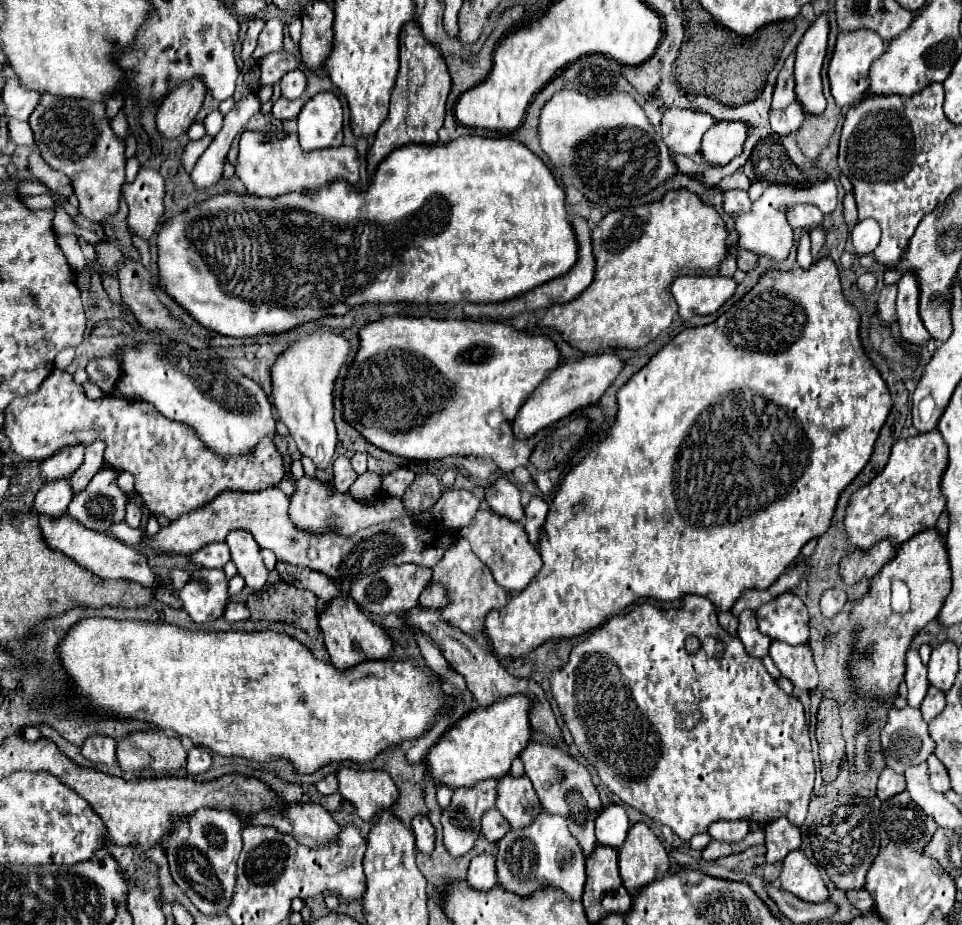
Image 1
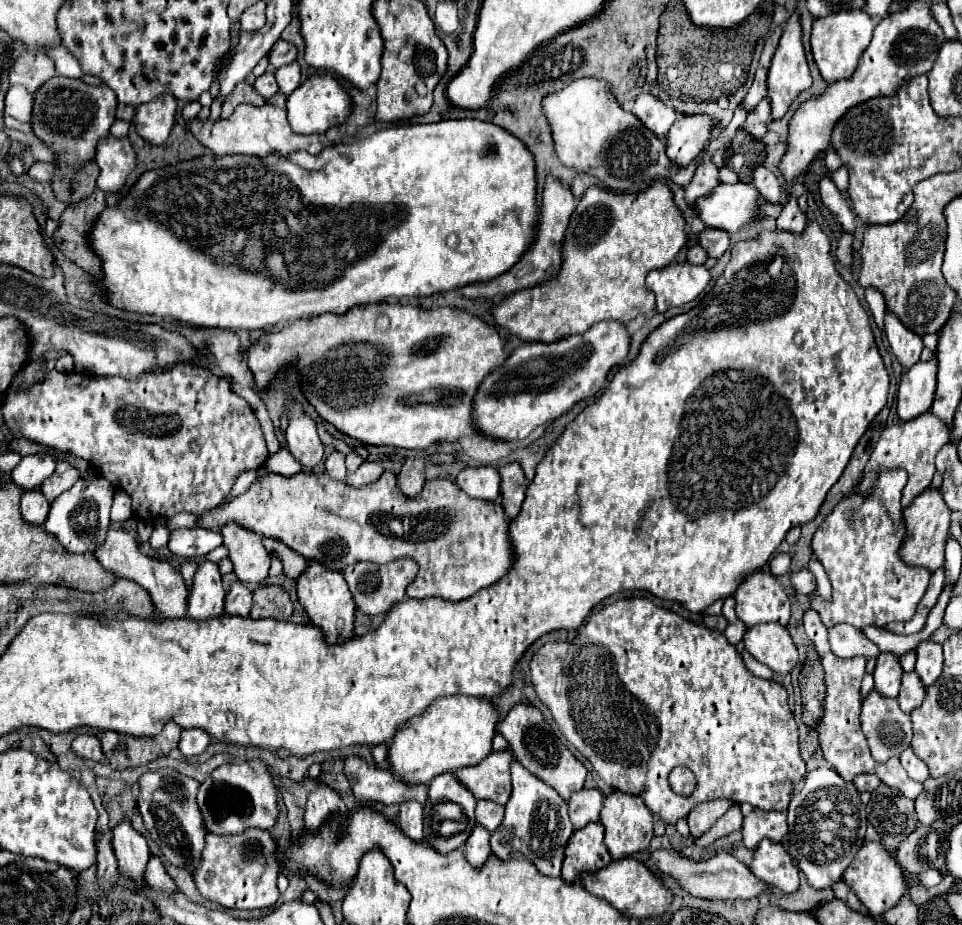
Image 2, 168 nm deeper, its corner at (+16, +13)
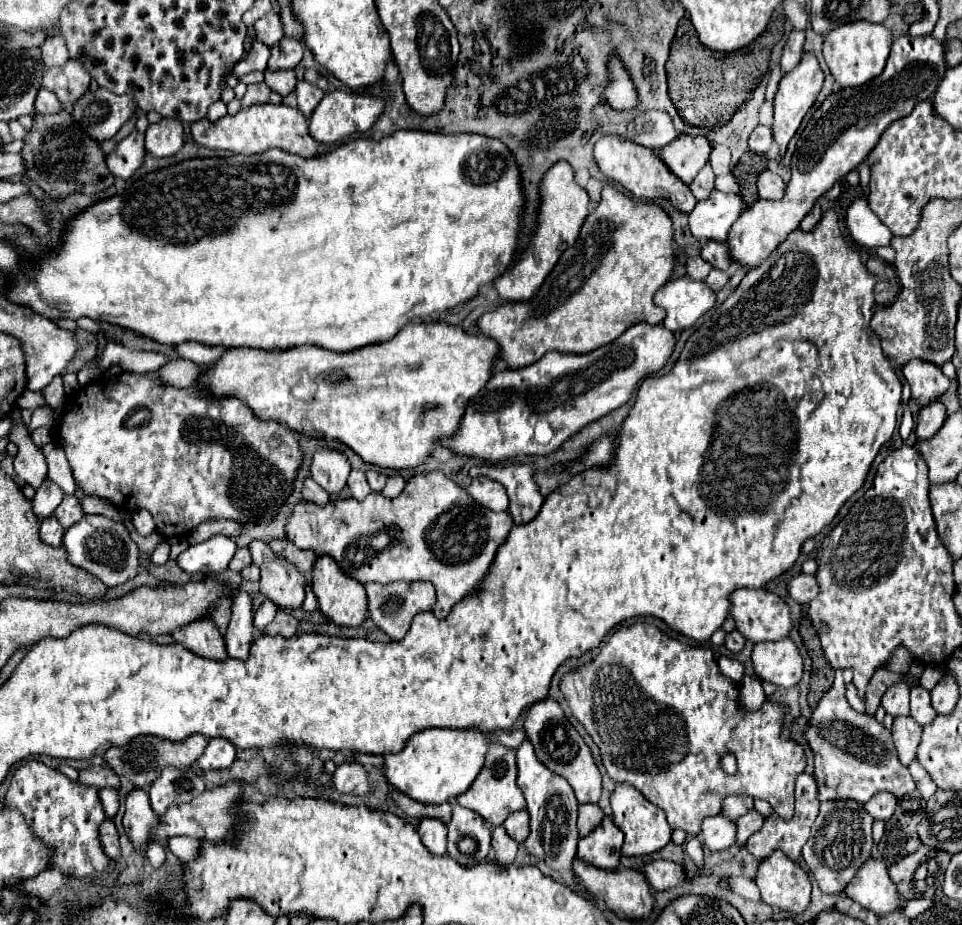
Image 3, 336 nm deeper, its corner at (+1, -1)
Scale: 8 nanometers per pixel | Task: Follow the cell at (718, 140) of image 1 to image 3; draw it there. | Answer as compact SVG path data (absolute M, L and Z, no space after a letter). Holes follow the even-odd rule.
M679 135L667 147L659 149L659 159L679 177L683 183L691 183L695 175L705 167L711 153L711 145L703 135Z

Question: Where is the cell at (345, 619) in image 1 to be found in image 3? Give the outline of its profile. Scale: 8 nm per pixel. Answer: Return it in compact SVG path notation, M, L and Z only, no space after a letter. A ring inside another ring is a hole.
M317 557L315 567L313 567L313 581L311 581L311 589L319 601L319 611L323 615L327 615L333 623L337 625L345 625L345 627L357 627L363 623L365 613L367 613L367 595L365 589L359 581L343 575L343 571L339 571L339 565L329 559L329 557Z

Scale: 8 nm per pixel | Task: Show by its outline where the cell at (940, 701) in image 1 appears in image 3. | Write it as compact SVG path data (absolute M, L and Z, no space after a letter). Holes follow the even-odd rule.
M919 683L911 685L911 717L923 727L927 723L931 723L937 713L933 711L933 705L931 705L931 697L929 697L929 691L923 689Z

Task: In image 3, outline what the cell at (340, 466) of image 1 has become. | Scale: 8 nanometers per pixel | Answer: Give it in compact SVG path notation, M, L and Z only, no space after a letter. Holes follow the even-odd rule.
M359 469L351 471L351 475L349 475L349 489L351 489L351 495L357 501L363 501L371 493L371 487L369 487L363 471L359 471Z

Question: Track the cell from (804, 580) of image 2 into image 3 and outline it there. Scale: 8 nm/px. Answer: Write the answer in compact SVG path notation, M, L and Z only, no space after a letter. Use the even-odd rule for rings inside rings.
M799 573L797 577L793 577L793 579L787 583L787 593L789 593L789 597L795 599L797 603L805 605L805 603L809 603L811 599L817 597L819 585L817 585L817 581L815 581L813 575Z

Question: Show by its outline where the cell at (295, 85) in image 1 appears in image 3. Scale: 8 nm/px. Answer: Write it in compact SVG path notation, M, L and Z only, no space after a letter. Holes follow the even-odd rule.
M299 81L295 93L297 93L297 109L299 109L305 117L309 117L309 115L315 111L315 107L319 105L319 101L321 101L323 95L325 95L319 87L315 87L315 85L307 83L307 81Z

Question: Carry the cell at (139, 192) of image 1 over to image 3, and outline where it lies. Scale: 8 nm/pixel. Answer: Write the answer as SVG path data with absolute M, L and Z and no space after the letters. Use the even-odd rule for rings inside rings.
M133 129L123 141L119 141L107 155L107 167L115 177L129 179L143 163L145 157L145 135Z

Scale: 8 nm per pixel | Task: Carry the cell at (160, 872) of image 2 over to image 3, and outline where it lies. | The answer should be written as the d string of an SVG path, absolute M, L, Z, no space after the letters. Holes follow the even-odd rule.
M153 839L147 847L147 857L149 857L149 863L153 865L153 869L159 869L163 863L165 863L165 847L161 841Z

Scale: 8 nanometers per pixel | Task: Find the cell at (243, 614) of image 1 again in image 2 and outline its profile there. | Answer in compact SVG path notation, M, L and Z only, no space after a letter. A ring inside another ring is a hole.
M234 581L232 587L230 587L230 591L226 593L224 613L248 617L250 605L252 605L252 591L250 591L250 587L246 587L246 585L240 583L240 581Z

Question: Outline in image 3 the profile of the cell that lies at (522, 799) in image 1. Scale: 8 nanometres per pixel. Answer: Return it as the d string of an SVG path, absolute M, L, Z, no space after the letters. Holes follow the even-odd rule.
M491 741L491 747L485 755L485 767L479 771L475 783L471 783L471 789L467 789L463 795L457 797L457 803L461 807L467 807L475 813L479 813L489 825L501 825L507 815L525 809L525 797L521 789L515 783L517 779L517 763L515 763L515 749L509 749L497 741Z

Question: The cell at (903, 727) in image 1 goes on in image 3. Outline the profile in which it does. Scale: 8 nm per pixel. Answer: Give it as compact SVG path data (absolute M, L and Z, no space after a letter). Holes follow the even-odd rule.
M897 717L891 727L893 743L899 753L899 761L909 765L917 755L917 745L921 739L921 727L913 721L913 717Z

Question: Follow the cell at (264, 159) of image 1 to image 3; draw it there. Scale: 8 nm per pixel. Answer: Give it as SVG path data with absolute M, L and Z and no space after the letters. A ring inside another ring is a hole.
M259 103L245 109L239 109L235 115L225 115L217 121L209 121L207 117L191 123L193 139L209 149L227 149L233 153L261 153L265 149L279 147L287 153L295 153L301 157L315 157L319 153L319 143L309 135L309 121L303 113L289 105L273 105Z

